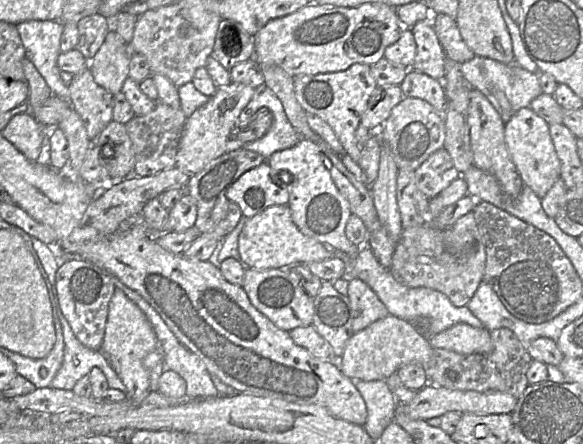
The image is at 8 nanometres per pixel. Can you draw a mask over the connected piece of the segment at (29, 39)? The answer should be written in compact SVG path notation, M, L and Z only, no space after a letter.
M30 20L16 24L16 29L25 50L25 57L32 62L52 93L57 97L68 100L69 88L62 81L61 70L57 65L57 59L61 53L60 39L63 27L64 23L58 20Z

